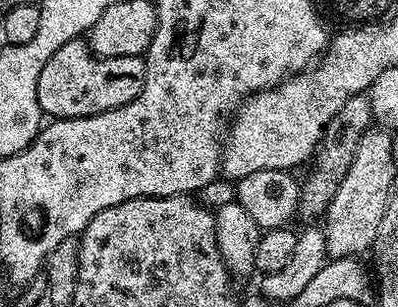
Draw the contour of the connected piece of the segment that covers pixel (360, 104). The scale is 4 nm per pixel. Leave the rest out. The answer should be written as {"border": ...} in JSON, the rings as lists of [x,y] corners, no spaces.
{"border":[[[369,94],[353,95],[332,117],[330,124],[326,126],[326,134],[322,136],[320,150],[317,152],[316,160],[318,164],[314,167],[314,172],[305,180],[301,180],[302,192],[298,198],[298,215],[306,218],[306,221],[314,221],[317,217],[325,216],[327,207],[330,206],[332,197],[344,177],[348,173],[348,165],[352,165],[352,157],[356,157],[356,145],[360,145],[360,137],[365,131],[369,131],[372,126],[374,114],[370,104]]]}

